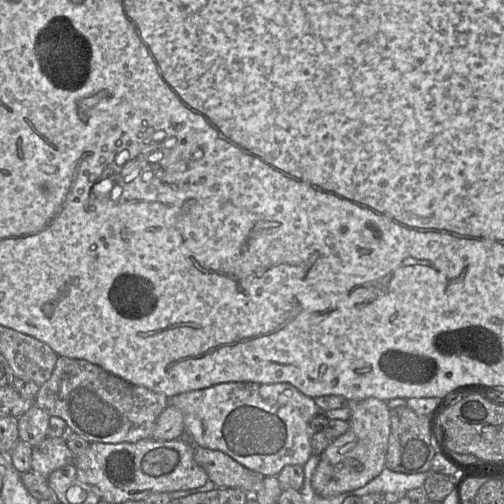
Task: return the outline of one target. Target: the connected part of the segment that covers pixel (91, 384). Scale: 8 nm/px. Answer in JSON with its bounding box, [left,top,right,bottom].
[35,356,169,443]

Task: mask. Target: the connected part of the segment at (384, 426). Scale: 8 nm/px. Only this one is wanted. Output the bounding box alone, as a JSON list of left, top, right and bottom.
[312,398,390,497]

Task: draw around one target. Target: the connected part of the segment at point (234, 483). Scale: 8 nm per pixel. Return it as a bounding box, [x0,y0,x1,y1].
[194,446,264,495]

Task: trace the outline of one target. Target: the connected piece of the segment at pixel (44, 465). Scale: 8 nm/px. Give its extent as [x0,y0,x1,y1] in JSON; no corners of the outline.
[32,437,74,479]

